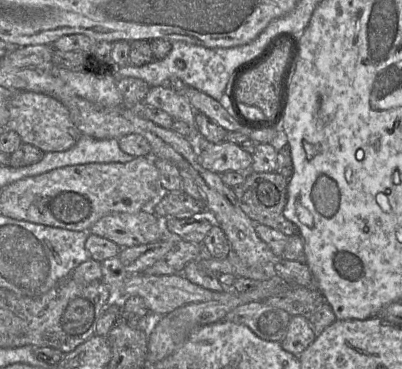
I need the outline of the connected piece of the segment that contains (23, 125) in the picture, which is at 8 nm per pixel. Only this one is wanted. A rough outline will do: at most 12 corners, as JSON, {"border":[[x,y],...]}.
{"border":[[34,92],[8,102],[7,129],[44,153],[82,133],[67,108]]}

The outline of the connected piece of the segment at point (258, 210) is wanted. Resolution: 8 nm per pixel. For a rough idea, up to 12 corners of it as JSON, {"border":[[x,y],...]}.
{"border":[[249,170],[232,189],[254,223],[300,235],[283,214],[288,179]]}

